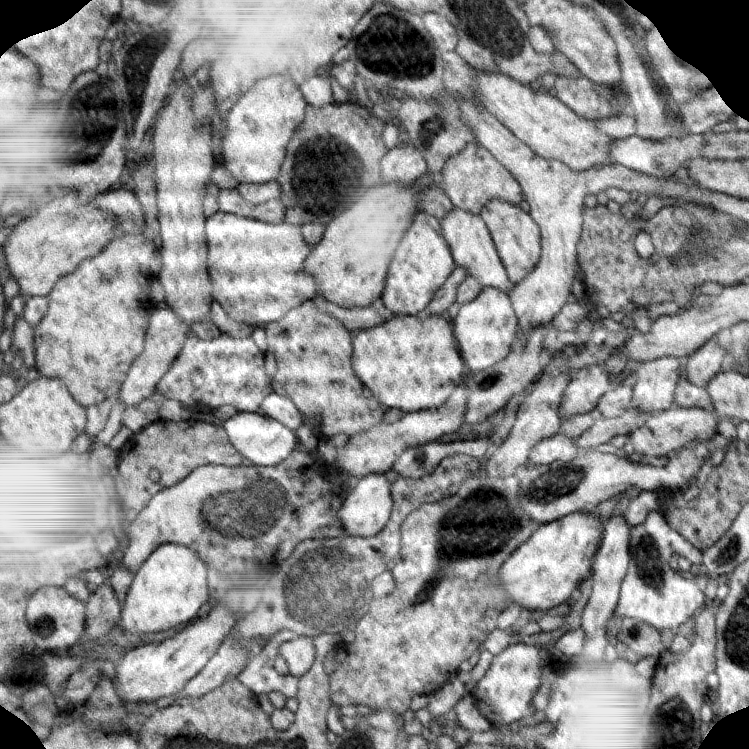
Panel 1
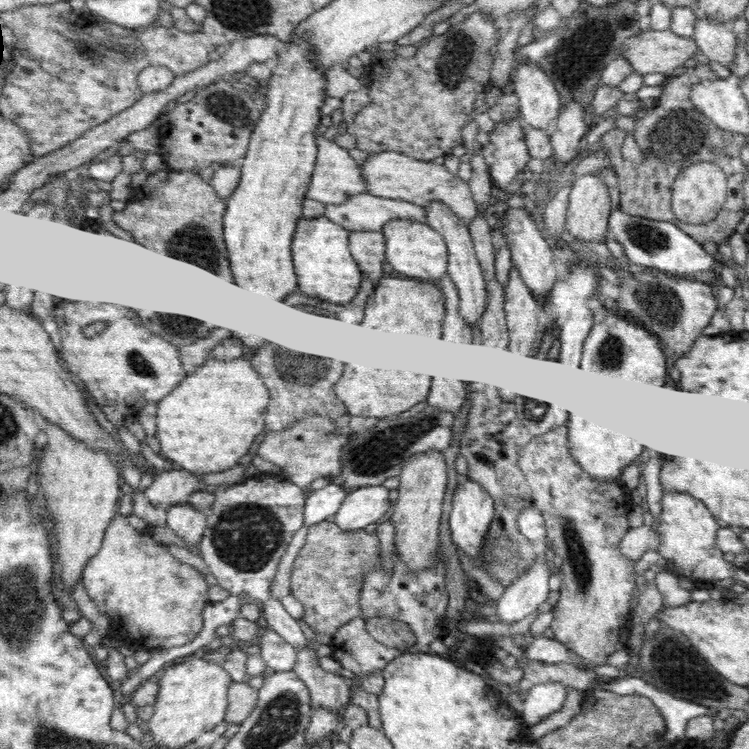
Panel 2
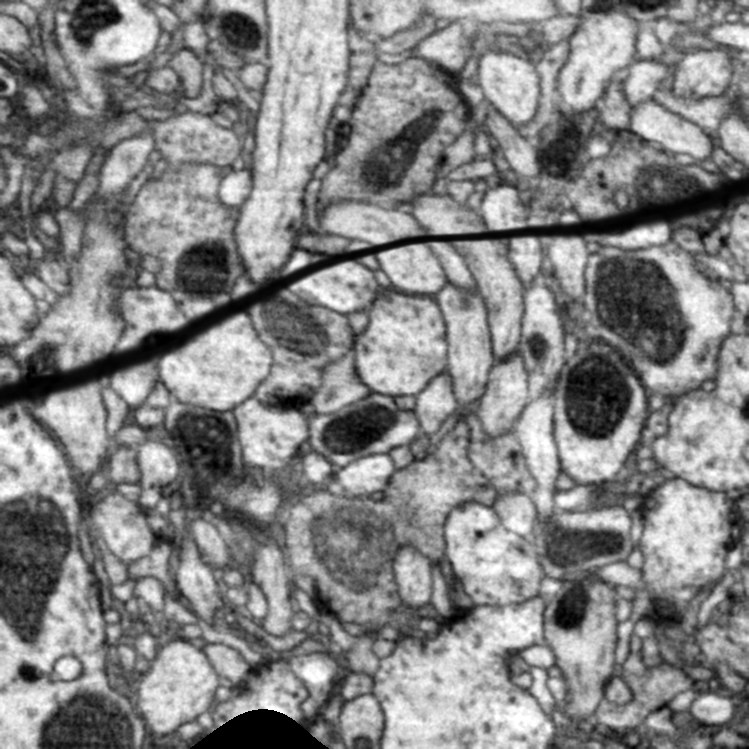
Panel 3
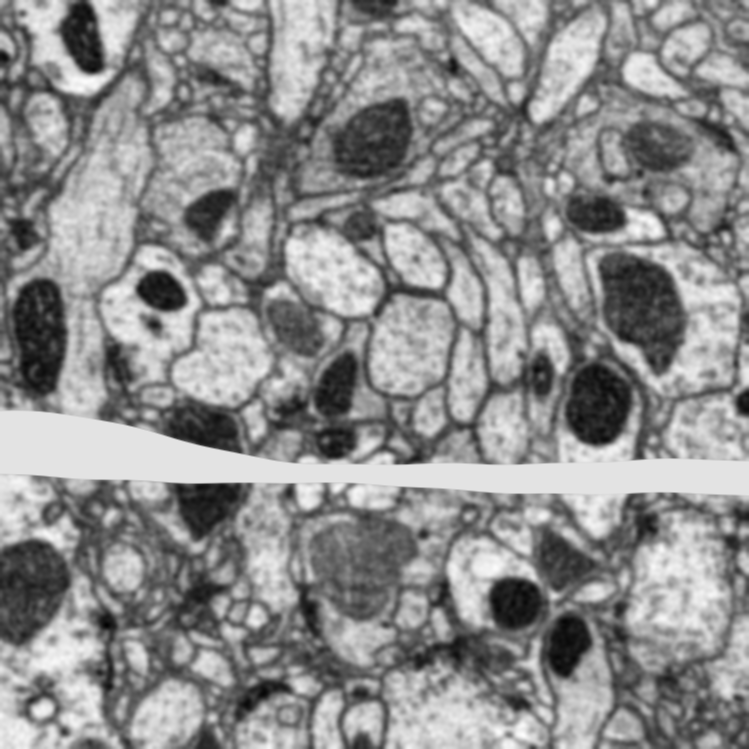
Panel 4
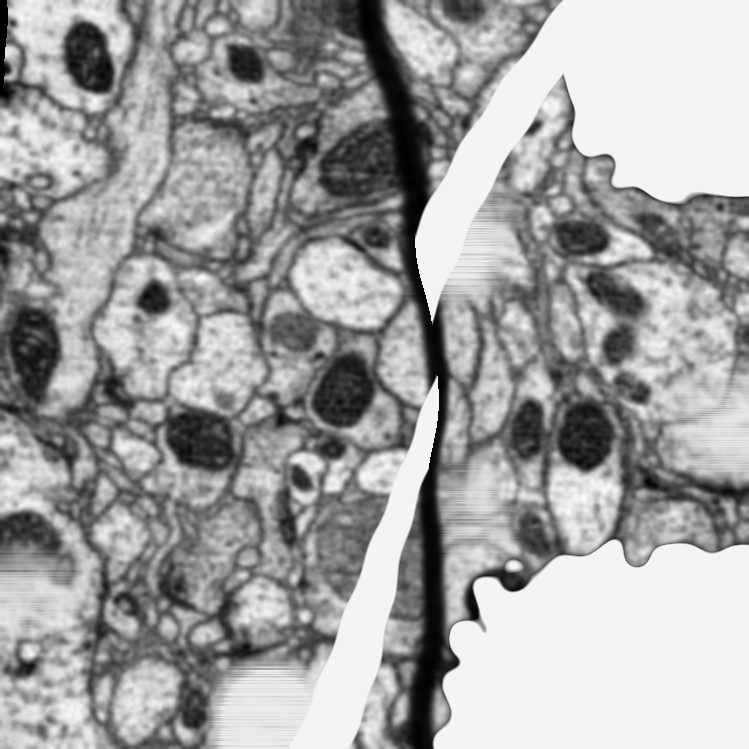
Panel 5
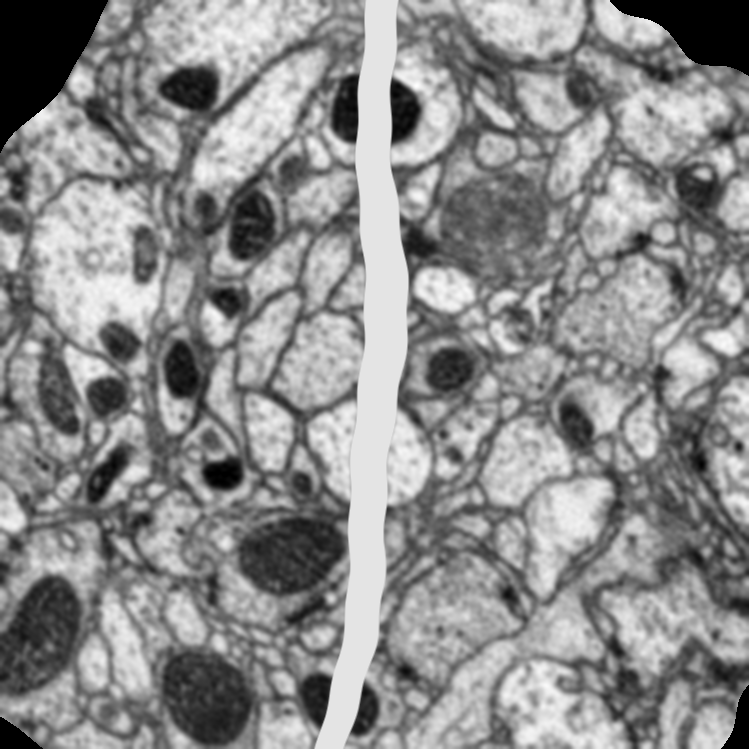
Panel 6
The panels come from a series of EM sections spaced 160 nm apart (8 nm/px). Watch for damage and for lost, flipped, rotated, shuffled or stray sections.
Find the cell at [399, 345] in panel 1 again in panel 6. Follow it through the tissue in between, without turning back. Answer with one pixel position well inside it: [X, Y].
[326, 356]

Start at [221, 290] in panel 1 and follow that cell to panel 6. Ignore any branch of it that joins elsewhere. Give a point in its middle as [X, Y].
[526, 450]

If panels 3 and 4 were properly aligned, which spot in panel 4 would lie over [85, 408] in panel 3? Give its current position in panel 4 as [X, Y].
[93, 403]

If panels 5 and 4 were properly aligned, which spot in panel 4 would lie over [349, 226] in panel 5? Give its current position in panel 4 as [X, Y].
[341, 218]

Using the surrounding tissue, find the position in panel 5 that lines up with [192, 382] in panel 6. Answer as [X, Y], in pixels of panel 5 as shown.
[507, 289]

